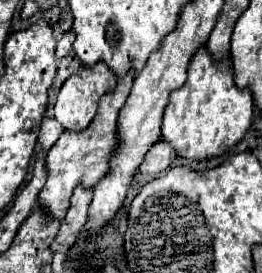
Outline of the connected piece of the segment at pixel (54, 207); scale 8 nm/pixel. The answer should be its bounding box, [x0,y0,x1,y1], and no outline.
[37,75,133,219]

